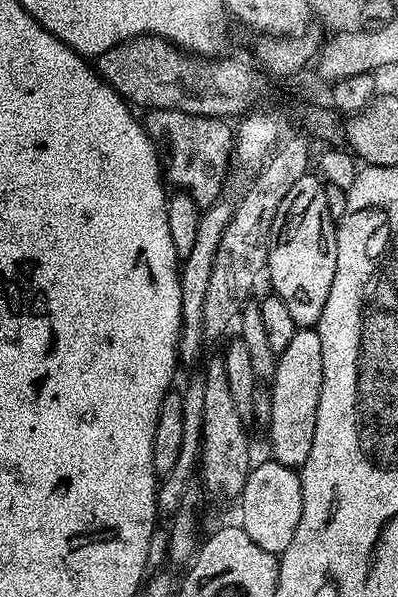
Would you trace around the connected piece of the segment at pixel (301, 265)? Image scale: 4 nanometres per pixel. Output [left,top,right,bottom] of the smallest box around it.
[266,172,338,328]

